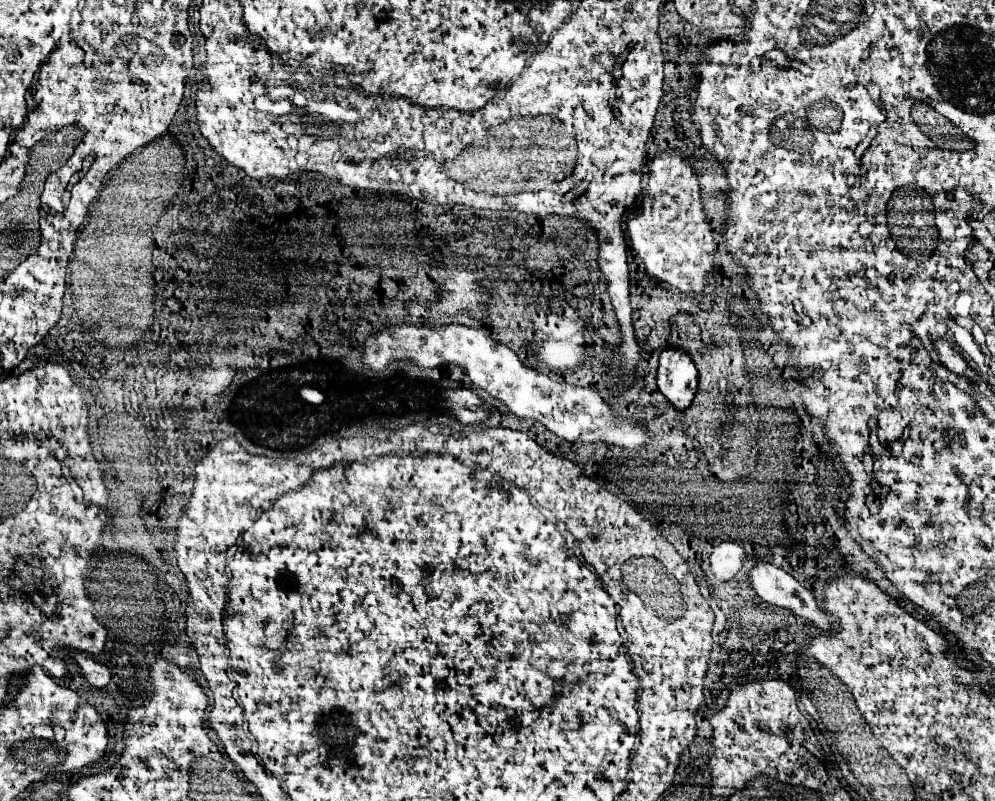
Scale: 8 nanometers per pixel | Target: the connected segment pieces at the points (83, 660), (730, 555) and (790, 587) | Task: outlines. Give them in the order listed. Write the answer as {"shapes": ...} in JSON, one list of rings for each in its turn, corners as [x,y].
{"shapes":[[[[79,653],[79,657],[75,657],[75,663],[81,667],[81,673],[87,677],[87,681],[89,681],[91,685],[95,685],[95,687],[105,687],[105,685],[109,683],[109,679],[111,679],[109,669],[107,669],[103,663],[95,661],[93,657],[89,657],[89,655],[85,655],[85,653]]],[[[723,541],[711,553],[711,569],[713,569],[713,575],[719,581],[729,581],[731,577],[735,577],[743,569],[745,559],[747,559],[747,555],[745,555],[743,543]]],[[[757,563],[749,577],[755,593],[763,601],[789,609],[823,633],[833,631],[833,625],[827,621],[827,613],[817,607],[815,595],[783,569],[771,563]]]]}

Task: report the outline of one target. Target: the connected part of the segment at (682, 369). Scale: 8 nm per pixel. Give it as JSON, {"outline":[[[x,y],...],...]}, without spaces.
{"outline":[[[675,345],[667,347],[659,357],[657,385],[659,391],[679,409],[691,405],[697,391],[699,371],[685,349]]]}

